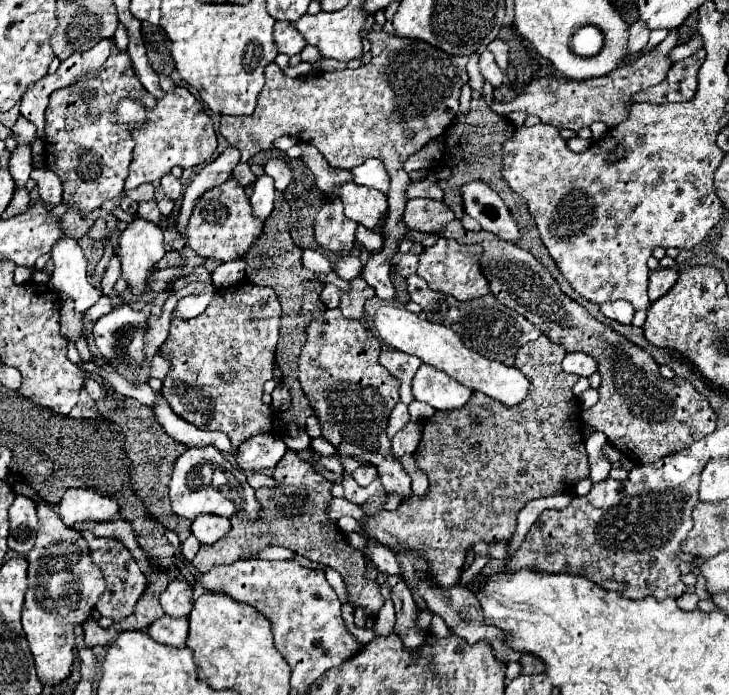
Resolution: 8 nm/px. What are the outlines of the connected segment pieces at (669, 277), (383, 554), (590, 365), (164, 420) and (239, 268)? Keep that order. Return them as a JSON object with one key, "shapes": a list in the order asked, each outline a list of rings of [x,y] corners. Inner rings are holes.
{"shapes":[[[[658,268],[654,272],[650,272],[650,300],[658,300],[660,296],[664,296],[674,282],[678,280],[678,270],[672,268]]],[[[368,542],[368,554],[370,554],[370,558],[378,564],[378,570],[380,570],[380,572],[386,572],[386,574],[400,574],[400,566],[398,566],[396,558],[394,558],[384,546]]],[[[572,352],[572,354],[566,354],[562,362],[562,370],[568,374],[576,374],[576,376],[592,376],[596,372],[596,362],[588,354]]],[[[160,400],[158,406],[154,408],[154,414],[158,418],[158,422],[162,424],[162,428],[178,442],[184,442],[186,446],[196,446],[196,444],[214,444],[220,452],[228,452],[232,456],[238,456],[238,448],[234,444],[230,444],[230,438],[224,432],[204,432],[188,422],[184,422],[182,418],[178,418],[168,402]]],[[[234,260],[234,262],[226,262],[226,264],[220,264],[214,274],[212,274],[212,284],[216,288],[226,288],[226,286],[232,286],[232,284],[238,284],[238,282],[244,282],[244,268],[246,268],[246,262],[244,260]]]]}

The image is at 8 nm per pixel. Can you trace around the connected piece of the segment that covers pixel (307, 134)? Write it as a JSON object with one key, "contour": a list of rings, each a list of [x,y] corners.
{"contour":[[[370,30],[368,32],[368,40],[372,44],[372,48],[370,48],[372,60],[368,64],[362,64],[356,70],[324,72],[322,78],[320,78],[320,74],[288,78],[278,68],[276,62],[270,62],[266,66],[266,84],[264,84],[262,92],[258,94],[258,106],[256,106],[254,114],[250,114],[250,116],[228,116],[228,114],[222,114],[220,132],[230,142],[230,146],[240,150],[240,154],[242,154],[240,162],[248,162],[254,154],[274,148],[276,138],[280,138],[284,134],[316,146],[322,152],[322,156],[328,160],[328,164],[334,166],[334,168],[352,170],[352,168],[360,166],[368,158],[380,158],[386,164],[386,170],[390,174],[388,220],[384,222],[384,230],[382,230],[382,236],[384,236],[386,242],[384,242],[384,248],[380,252],[374,252],[374,254],[368,256],[368,260],[366,260],[366,264],[362,268],[362,278],[374,290],[380,292],[378,298],[392,300],[394,286],[390,282],[390,262],[392,262],[394,254],[398,252],[398,246],[400,246],[404,234],[408,232],[408,228],[410,230],[418,230],[418,232],[440,234],[444,230],[444,226],[454,220],[454,214],[442,202],[426,200],[426,198],[412,198],[406,204],[406,188],[410,184],[410,178],[404,172],[402,164],[406,162],[408,156],[412,156],[414,152],[424,148],[428,140],[440,136],[450,126],[450,122],[454,120],[454,116],[458,112],[460,90],[462,90],[462,86],[468,80],[468,74],[466,74],[468,56],[452,56],[452,54],[446,54],[446,52],[438,50],[436,46],[430,46],[428,42],[422,42],[422,40],[416,40],[416,38],[404,38],[404,36],[388,34],[384,30],[378,30],[378,32]]]}

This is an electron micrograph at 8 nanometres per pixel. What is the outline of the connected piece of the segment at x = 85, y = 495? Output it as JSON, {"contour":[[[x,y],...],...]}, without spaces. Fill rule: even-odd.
{"contour":[[[68,488],[56,506],[66,526],[86,520],[106,522],[118,514],[118,504],[114,500],[86,488]]]}

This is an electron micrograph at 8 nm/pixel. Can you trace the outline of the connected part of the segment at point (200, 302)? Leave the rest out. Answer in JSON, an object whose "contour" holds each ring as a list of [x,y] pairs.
{"contour":[[[206,292],[206,294],[198,294],[198,296],[184,296],[180,298],[180,302],[176,304],[176,308],[172,310],[172,318],[182,318],[182,320],[188,320],[192,314],[190,312],[196,312],[202,314],[206,310],[206,306],[210,304],[214,292]]]}

